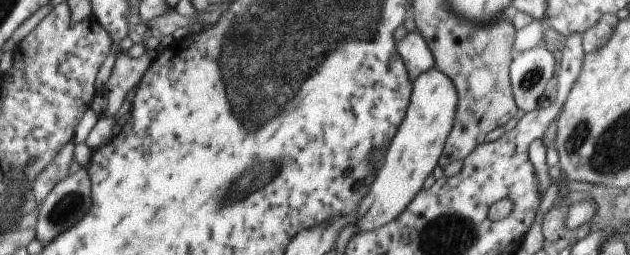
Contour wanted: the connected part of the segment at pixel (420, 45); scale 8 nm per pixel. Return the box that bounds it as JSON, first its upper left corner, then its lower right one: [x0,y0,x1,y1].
[397,31,435,83]

